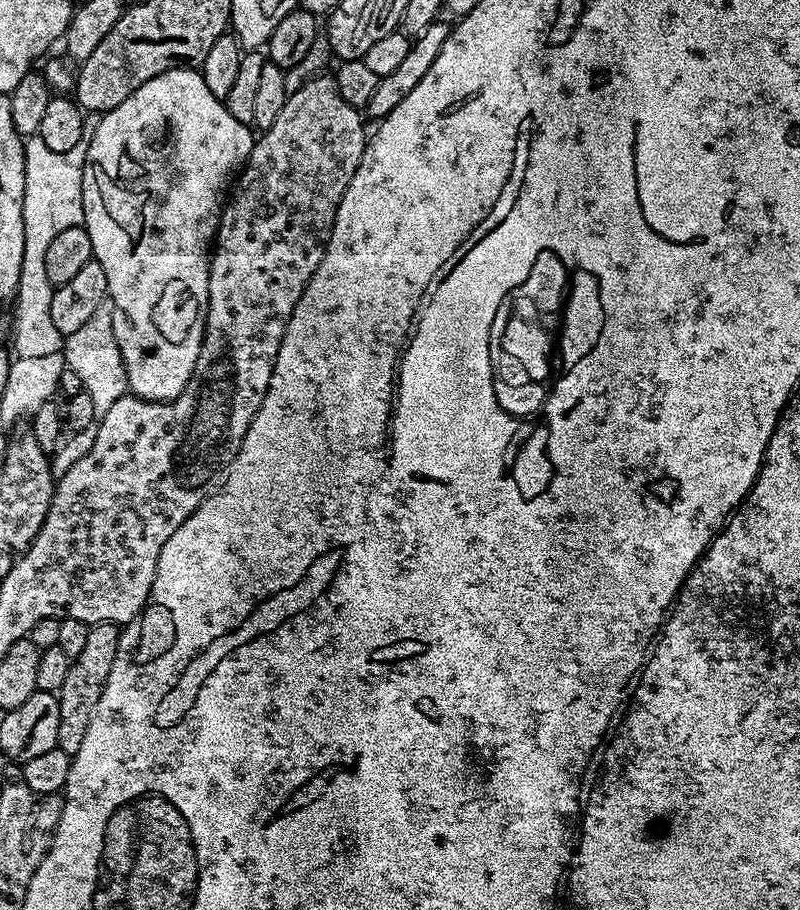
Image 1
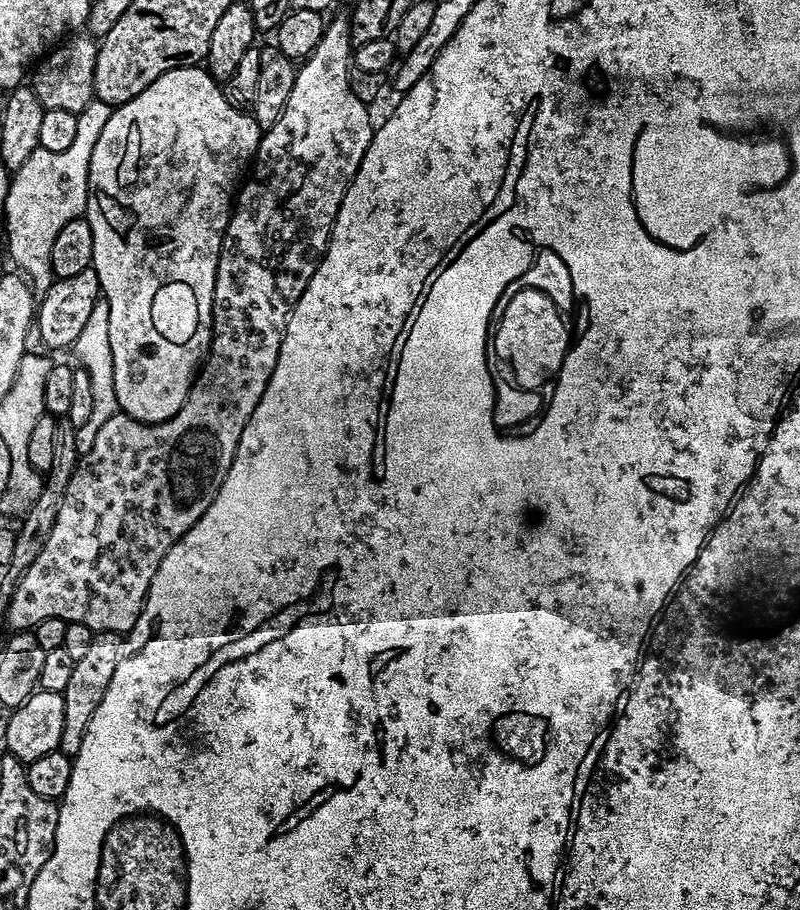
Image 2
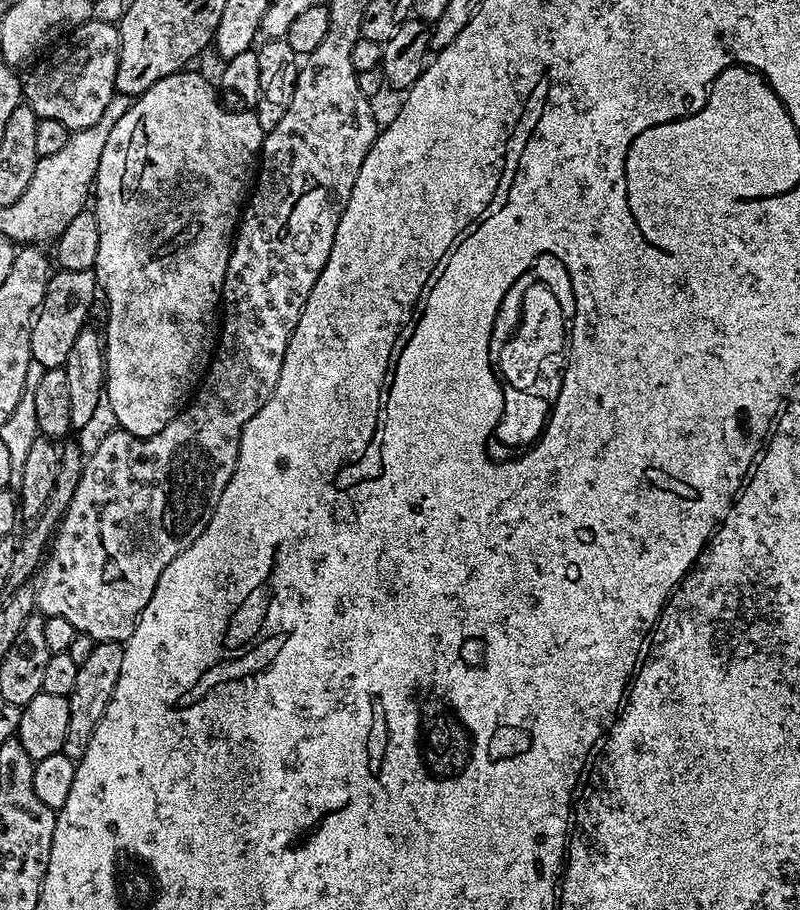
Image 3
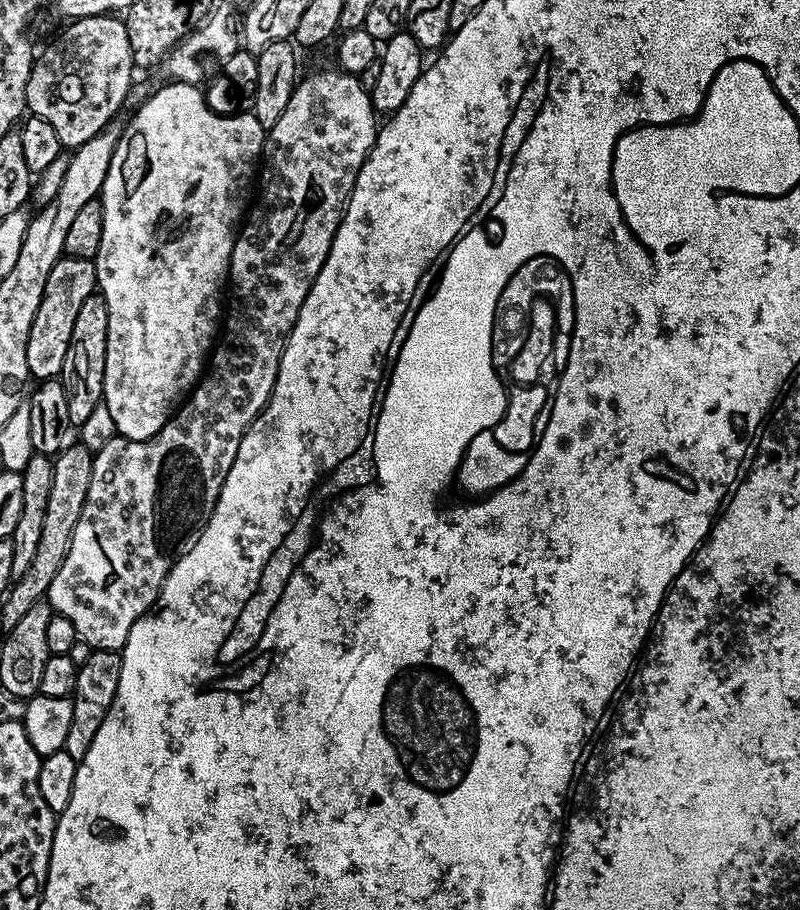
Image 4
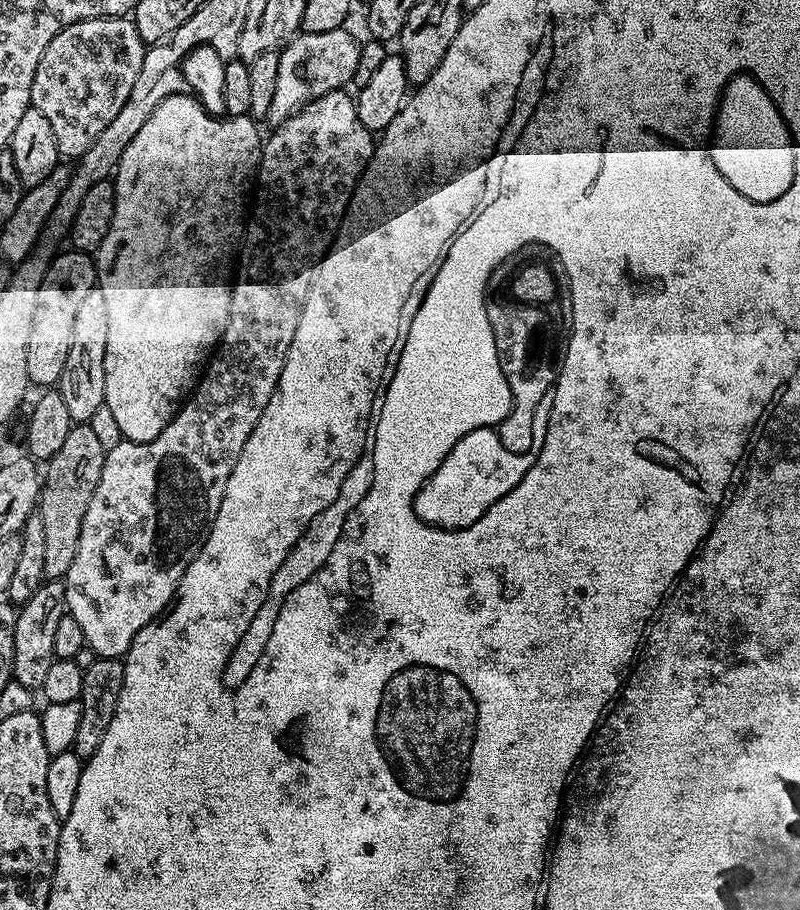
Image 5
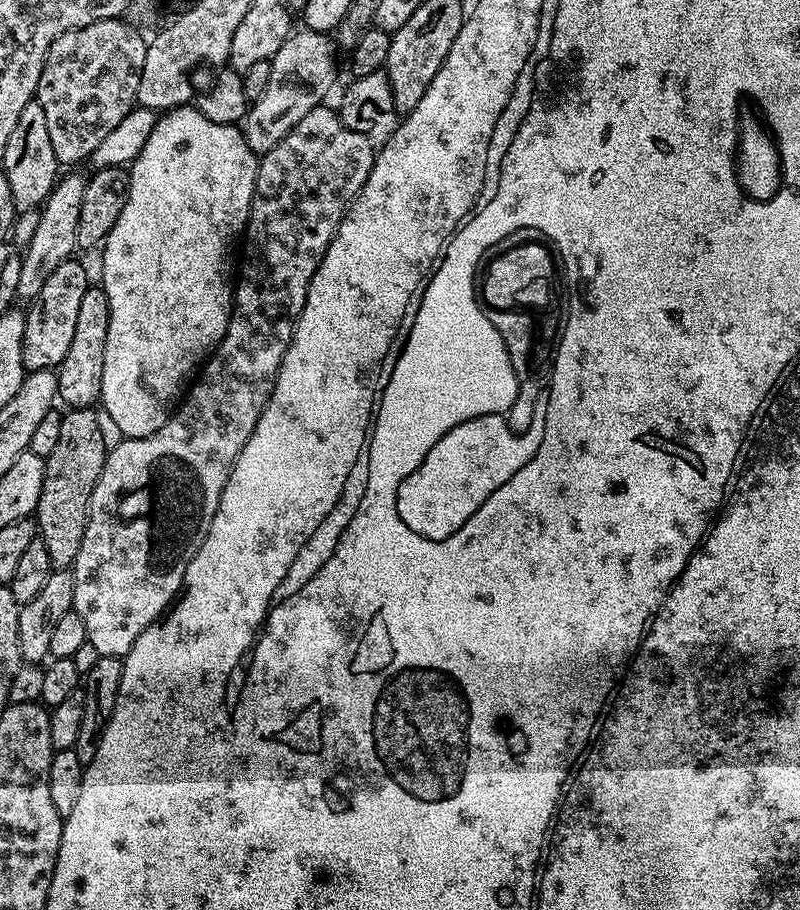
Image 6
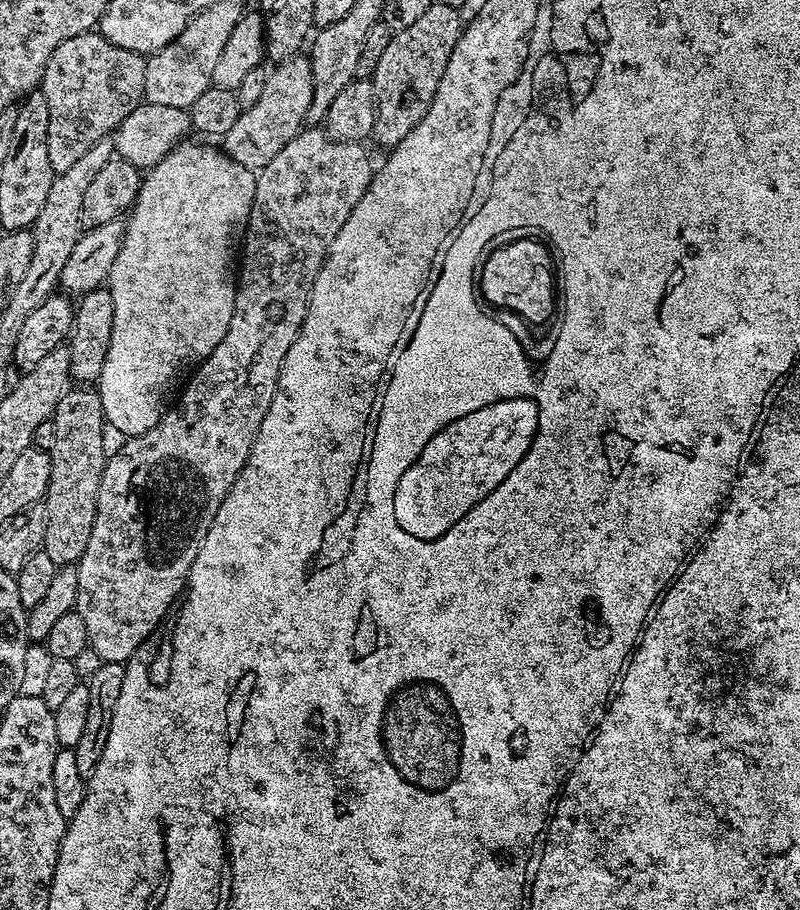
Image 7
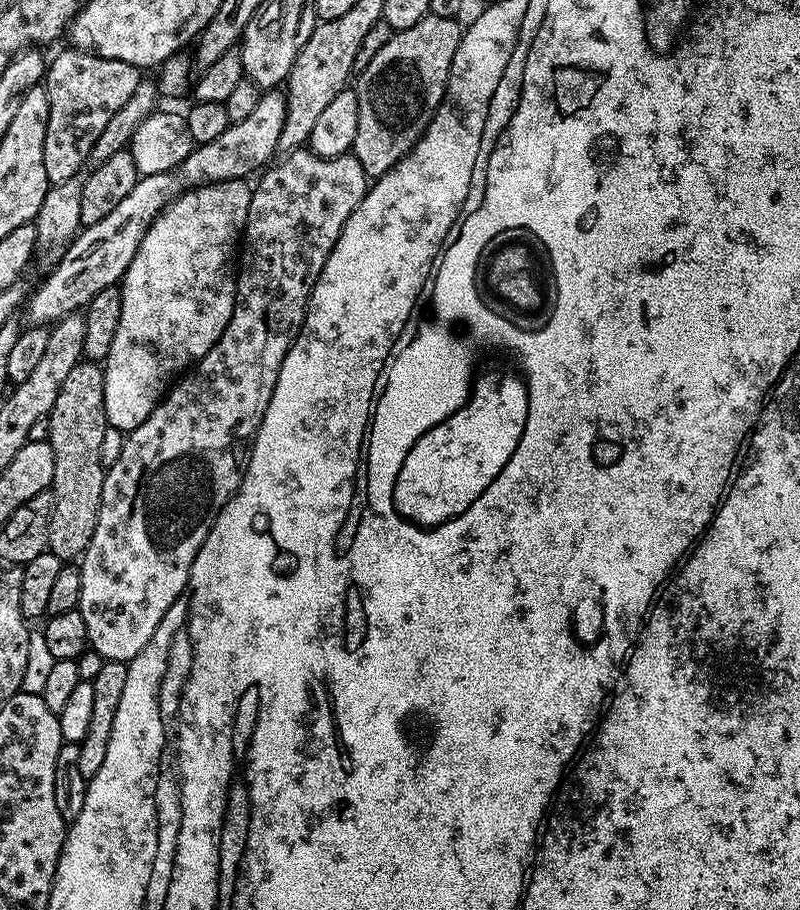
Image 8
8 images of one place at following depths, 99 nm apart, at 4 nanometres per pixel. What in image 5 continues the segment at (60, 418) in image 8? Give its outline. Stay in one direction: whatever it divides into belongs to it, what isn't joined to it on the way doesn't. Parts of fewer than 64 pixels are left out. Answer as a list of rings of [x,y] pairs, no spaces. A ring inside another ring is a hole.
[[[89,423],[72,424],[58,453],[46,462],[42,472],[38,514],[42,518],[42,531],[46,533],[43,567],[47,579],[63,580],[70,570],[70,562],[74,562],[74,554],[78,554],[82,518],[86,518],[90,498],[94,498],[94,490],[98,490],[98,478],[102,478],[105,455]]]

